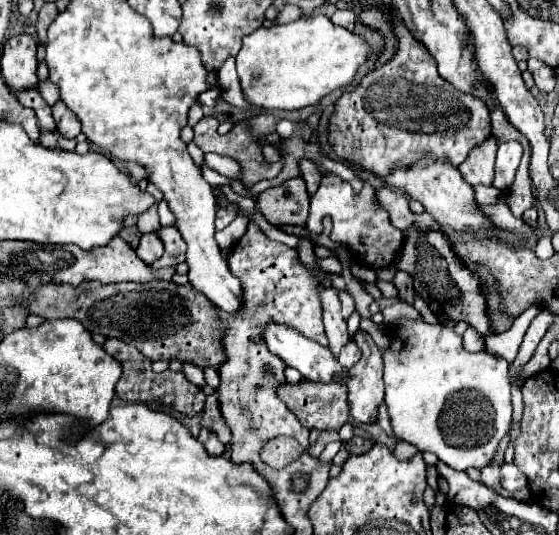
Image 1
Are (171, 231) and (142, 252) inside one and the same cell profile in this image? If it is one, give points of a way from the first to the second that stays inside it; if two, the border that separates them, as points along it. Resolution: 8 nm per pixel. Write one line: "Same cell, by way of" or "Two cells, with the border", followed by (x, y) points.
Two cells, with the border (150, 265), (153, 262), (155, 262), (155, 260), (162, 258), (164, 254), (163, 241), (160, 241), (159, 236), (157, 236), (155, 232)

